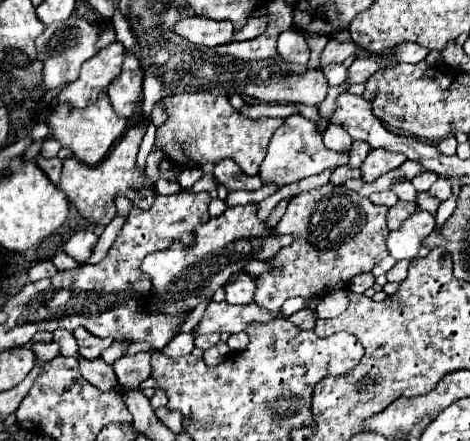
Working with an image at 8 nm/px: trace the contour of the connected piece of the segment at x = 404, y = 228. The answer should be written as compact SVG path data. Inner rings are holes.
M415 208L413 214L409 214L399 228L391 230L387 236L387 250L395 260L401 258L415 258L419 254L419 248L423 246L423 240L435 230L435 216L427 214L425 210Z

